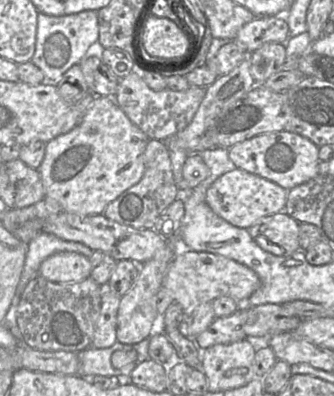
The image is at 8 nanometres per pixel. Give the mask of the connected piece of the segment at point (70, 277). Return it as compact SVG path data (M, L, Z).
M59 252L46 258L39 267L39 276L51 282L67 284L90 277L90 259L75 252Z

